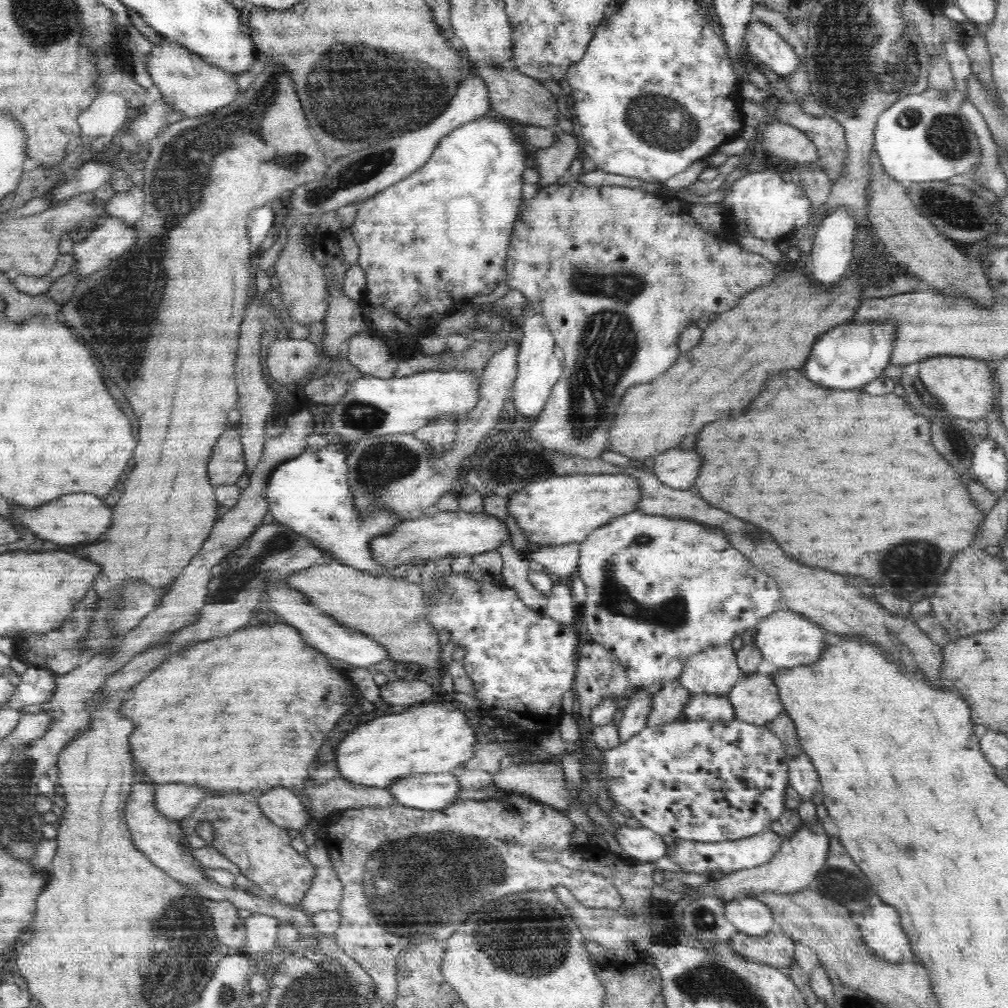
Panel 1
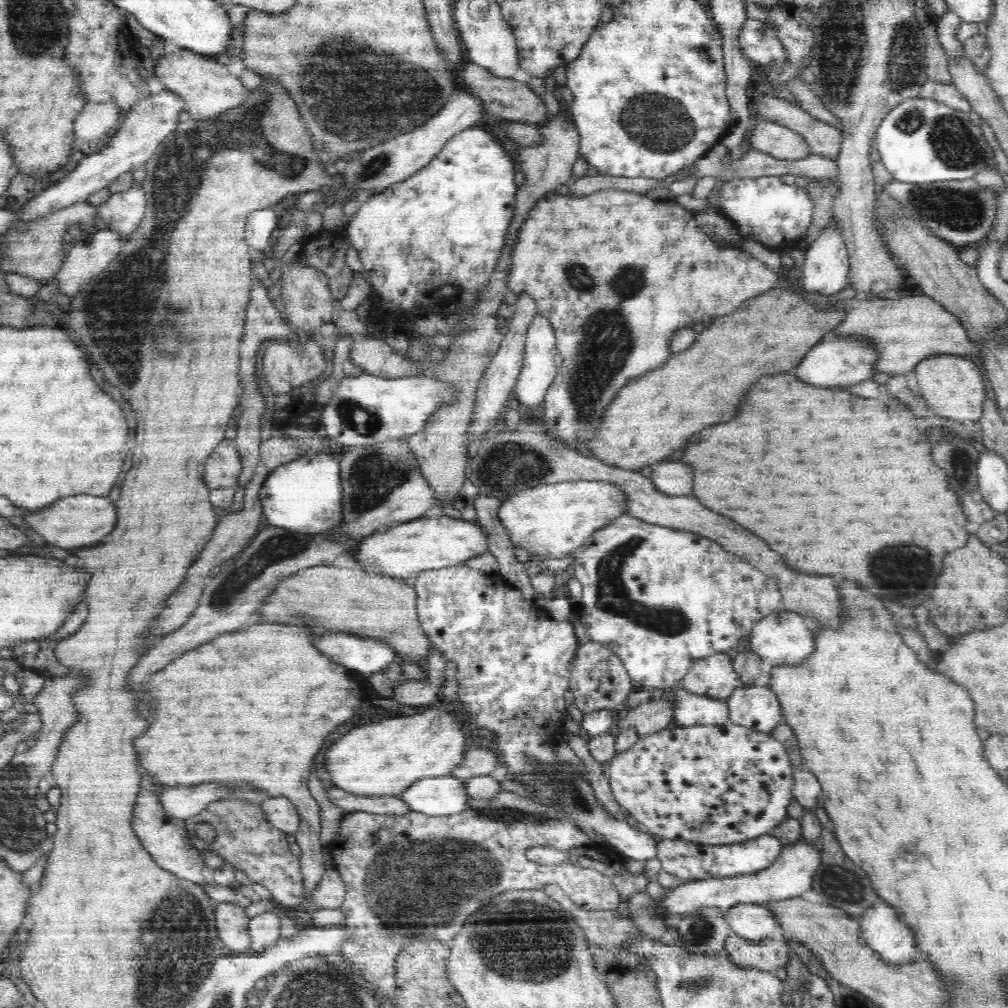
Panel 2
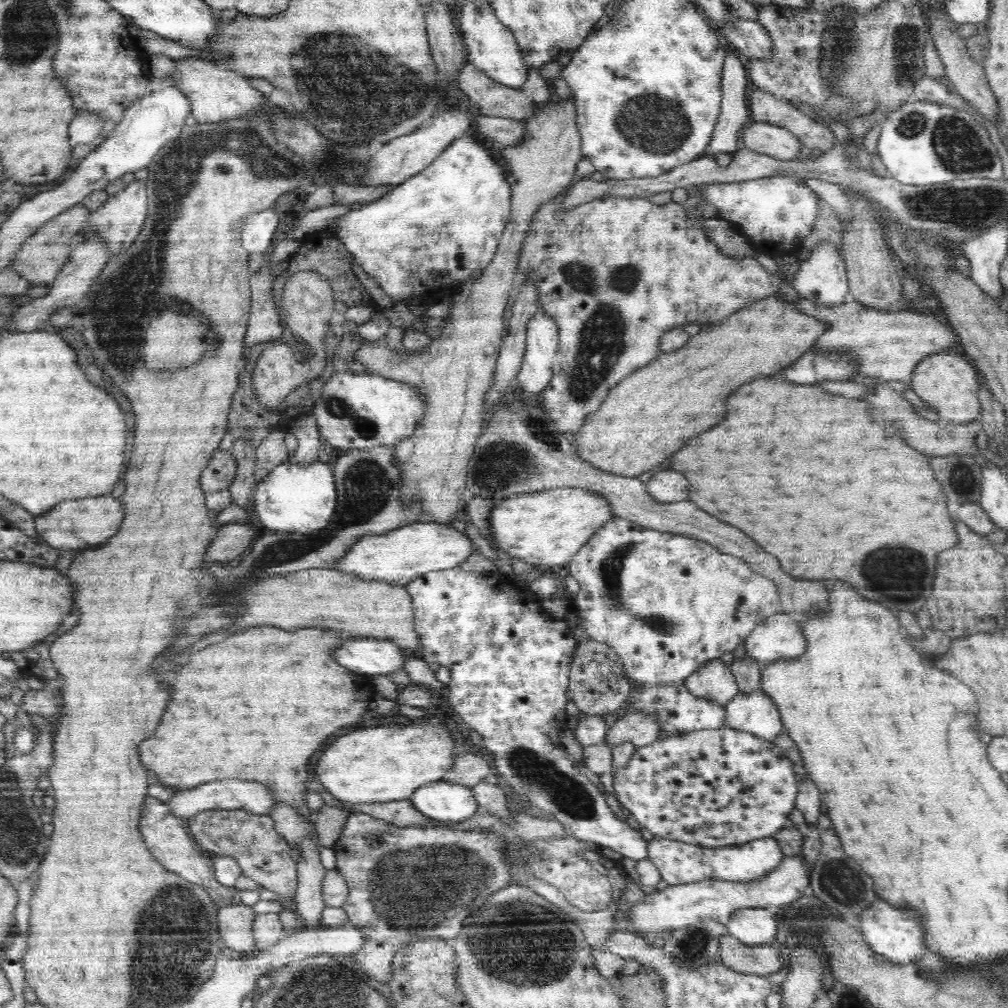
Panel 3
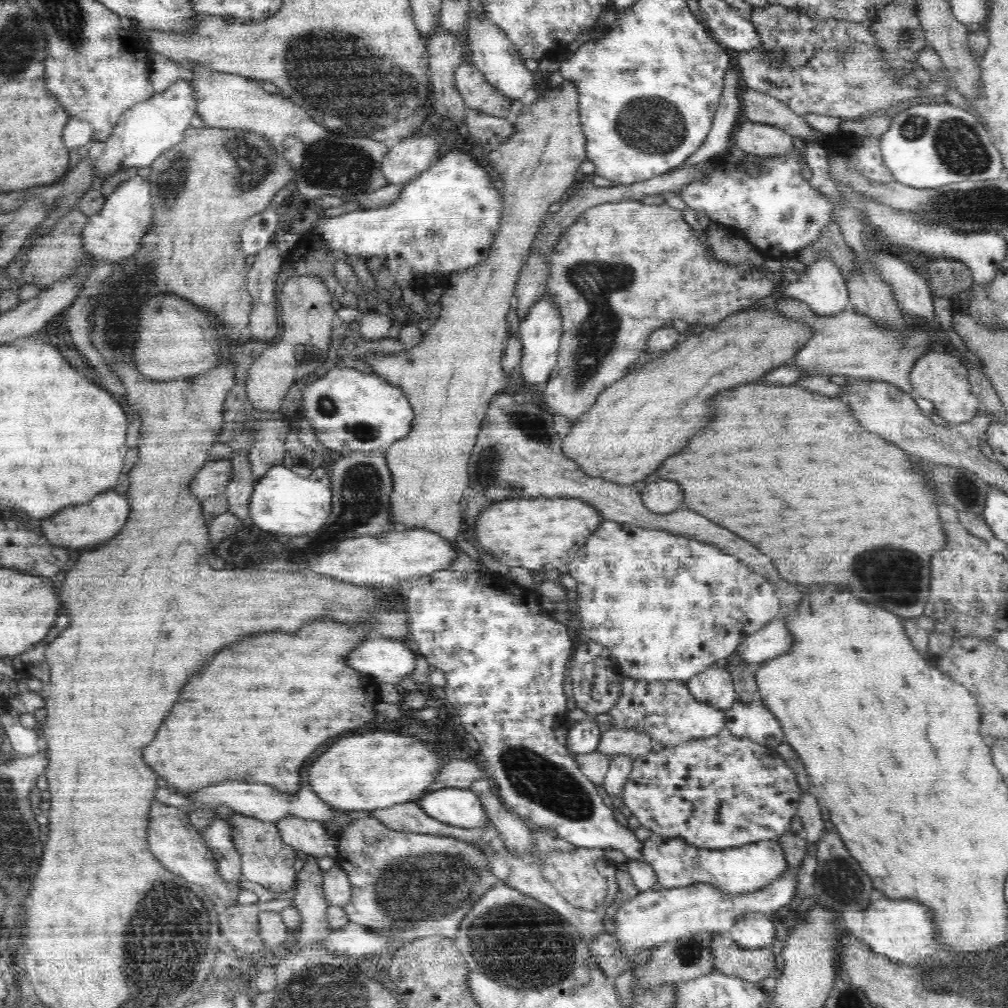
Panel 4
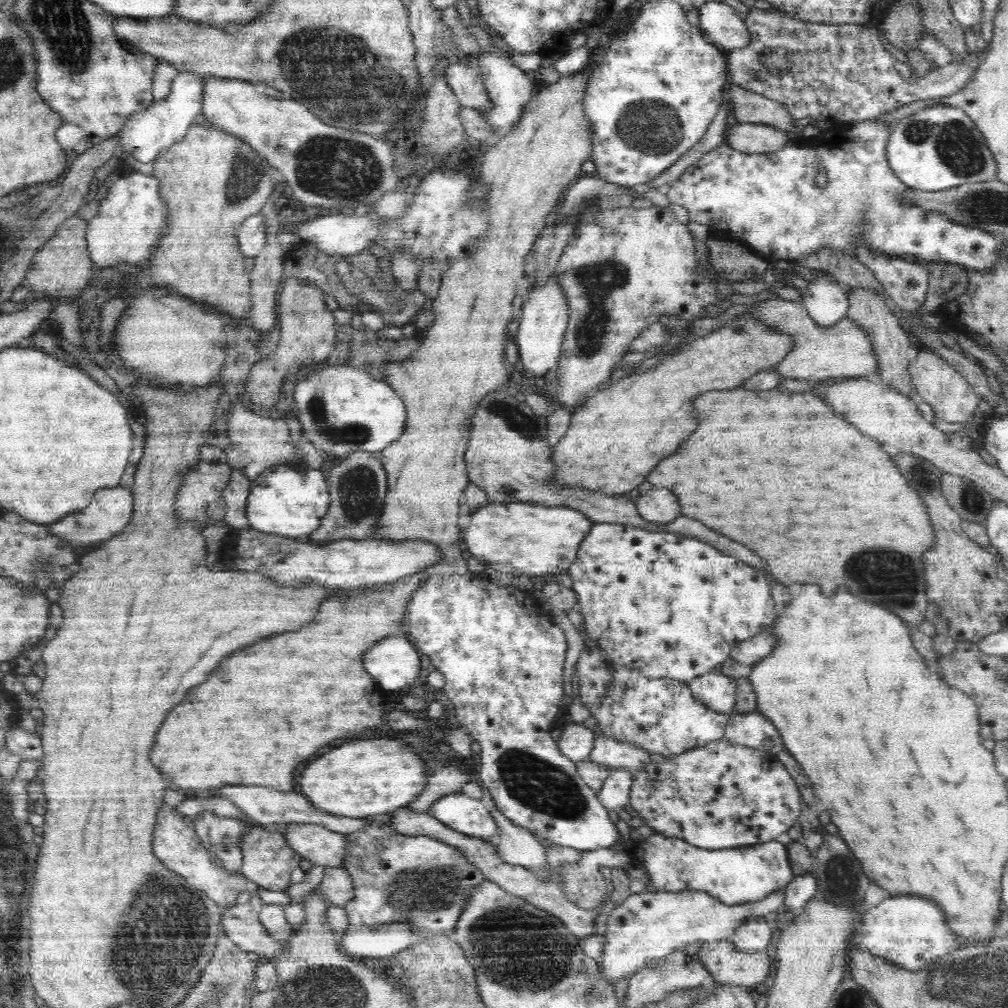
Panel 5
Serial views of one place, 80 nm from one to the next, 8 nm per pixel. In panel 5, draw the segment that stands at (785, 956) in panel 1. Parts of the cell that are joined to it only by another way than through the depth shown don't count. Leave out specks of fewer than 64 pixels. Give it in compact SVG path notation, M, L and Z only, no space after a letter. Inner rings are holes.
M726 938L702 943L697 957L710 974L709 982L717 984L760 985L772 966L765 952L742 952Z

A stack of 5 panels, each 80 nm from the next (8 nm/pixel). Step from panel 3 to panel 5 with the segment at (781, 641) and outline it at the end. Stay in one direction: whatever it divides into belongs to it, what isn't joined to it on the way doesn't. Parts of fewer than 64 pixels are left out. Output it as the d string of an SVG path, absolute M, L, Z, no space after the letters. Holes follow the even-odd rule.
M768 627L760 634L756 634L754 638L734 646L729 658L735 660L737 664L731 677L734 680L740 677L747 678L756 662L764 660L770 652L774 652L773 648L776 643L777 640L773 635L773 630L771 630L771 627Z

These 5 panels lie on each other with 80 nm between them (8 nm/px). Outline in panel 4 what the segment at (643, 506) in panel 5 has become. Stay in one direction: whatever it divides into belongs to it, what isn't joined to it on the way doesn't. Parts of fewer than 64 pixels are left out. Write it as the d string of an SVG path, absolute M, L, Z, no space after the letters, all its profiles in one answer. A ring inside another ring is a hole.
M658 480L654 484L647 484L641 492L641 499L645 507L654 514L670 514L682 508L682 490L674 482Z

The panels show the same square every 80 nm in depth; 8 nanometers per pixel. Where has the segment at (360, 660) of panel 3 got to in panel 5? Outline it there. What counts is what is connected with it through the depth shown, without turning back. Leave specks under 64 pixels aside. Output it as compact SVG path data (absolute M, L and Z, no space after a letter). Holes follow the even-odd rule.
M406 635L386 636L378 640L370 650L363 655L363 664L366 672L374 676L383 692L406 692L409 687L423 683L425 673L421 669L422 655L416 650Z

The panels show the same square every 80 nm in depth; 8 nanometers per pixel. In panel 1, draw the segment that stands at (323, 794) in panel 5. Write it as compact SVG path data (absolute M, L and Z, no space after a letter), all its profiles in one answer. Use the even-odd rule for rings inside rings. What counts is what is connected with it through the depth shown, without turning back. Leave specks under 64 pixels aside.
M445 696L442 701L429 700L426 703L418 703L412 707L393 711L393 713L390 711L386 716L372 720L370 724L358 726L354 732L350 732L342 740L338 748L335 748L337 774L352 784L388 789L392 782L408 774L438 774L453 771L470 760L474 749L479 746L479 743L476 743L475 728L468 725L464 713L457 709L454 703Z

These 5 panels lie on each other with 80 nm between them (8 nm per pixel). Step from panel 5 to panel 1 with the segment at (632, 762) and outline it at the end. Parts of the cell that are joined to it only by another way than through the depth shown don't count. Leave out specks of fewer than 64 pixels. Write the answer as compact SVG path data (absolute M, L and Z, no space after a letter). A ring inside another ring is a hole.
M678 680L663 687L654 694L645 726L655 727L666 722L674 722L683 711L685 702L692 696Z

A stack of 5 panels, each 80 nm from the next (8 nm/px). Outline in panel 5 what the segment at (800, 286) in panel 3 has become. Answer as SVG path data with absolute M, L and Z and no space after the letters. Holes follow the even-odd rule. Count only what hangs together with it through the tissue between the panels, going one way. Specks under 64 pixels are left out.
M819 271L820 278L817 281L809 282L804 290L798 289L798 291L801 295L801 302L806 307L814 323L822 328L830 328L830 326L839 324L846 318L849 309L849 298L842 289L842 284L838 283L833 276L831 278L828 275L821 276L823 271Z

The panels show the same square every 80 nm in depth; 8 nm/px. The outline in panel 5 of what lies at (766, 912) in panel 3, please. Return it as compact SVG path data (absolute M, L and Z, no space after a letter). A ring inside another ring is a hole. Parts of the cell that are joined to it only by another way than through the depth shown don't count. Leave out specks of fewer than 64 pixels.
M764 917L746 918L742 926L732 933L730 940L742 952L765 952L772 931Z

